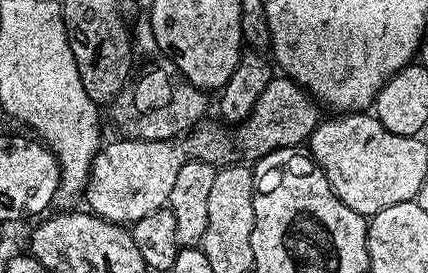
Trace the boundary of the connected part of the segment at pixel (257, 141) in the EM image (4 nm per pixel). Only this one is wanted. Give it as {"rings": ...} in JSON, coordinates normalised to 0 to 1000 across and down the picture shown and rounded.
{"rings":[[[643,275],[624,319],[614,319],[614,348],[605,348],[605,377],[577,436],[551,447],[537,469],[533,454],[509,451],[505,440],[481,440],[460,458],[449,484],[435,487],[407,513],[343,516],[322,509],[290,509],[292,516],[264,516],[238,527],[217,571],[217,604],[208,619],[208,659],[199,667],[194,725],[203,747],[206,777],[222,795],[238,795],[271,824],[308,832],[334,788],[353,788],[362,773],[388,762],[395,747],[395,681],[400,652],[439,590],[481,590],[500,612],[523,612],[547,601],[549,579],[572,597],[598,593],[603,575],[619,575],[645,546],[692,546],[720,520],[731,469],[745,451],[741,429],[745,385],[734,359],[724,355],[703,315],[687,304],[680,286],[664,275]]]}

